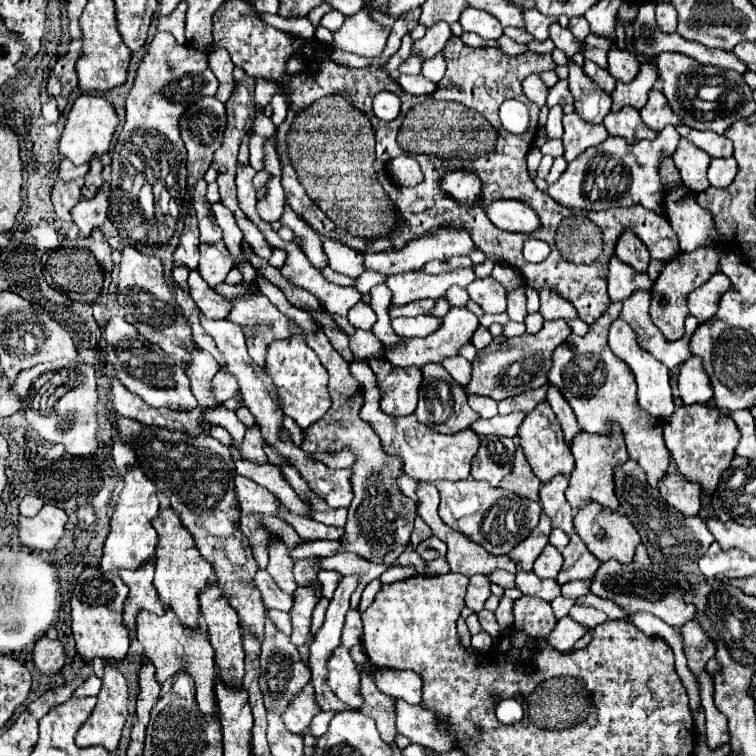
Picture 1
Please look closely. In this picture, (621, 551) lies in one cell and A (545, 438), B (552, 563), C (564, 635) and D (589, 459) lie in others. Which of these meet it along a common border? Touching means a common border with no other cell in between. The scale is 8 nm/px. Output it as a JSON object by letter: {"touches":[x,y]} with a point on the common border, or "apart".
{"A":"apart","B":"apart","C":"apart","D":{"touches":[598,504]}}

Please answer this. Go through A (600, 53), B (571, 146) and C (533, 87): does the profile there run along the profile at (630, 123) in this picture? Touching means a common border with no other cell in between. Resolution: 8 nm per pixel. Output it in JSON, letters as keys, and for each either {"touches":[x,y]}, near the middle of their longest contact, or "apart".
{"A":"apart","B":{"touches":[605,128]},"C":"apart"}

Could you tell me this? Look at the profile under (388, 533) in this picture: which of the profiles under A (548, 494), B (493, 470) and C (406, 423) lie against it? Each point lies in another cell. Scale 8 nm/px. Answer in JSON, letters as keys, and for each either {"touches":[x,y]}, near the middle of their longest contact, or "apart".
{"A":"apart","B":"apart","C":{"touches":[368,423]}}

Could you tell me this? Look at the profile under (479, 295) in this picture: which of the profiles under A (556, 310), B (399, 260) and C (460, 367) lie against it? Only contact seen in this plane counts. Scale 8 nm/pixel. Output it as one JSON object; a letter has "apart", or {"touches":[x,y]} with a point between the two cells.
{"A":"apart","B":"apart","C":"apart"}

